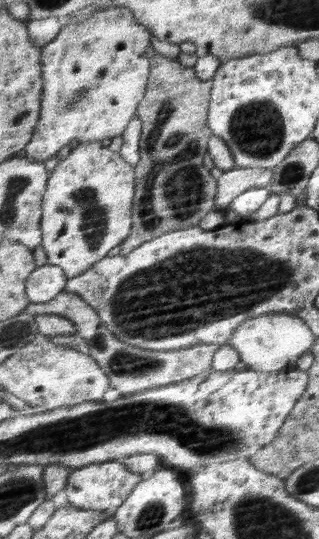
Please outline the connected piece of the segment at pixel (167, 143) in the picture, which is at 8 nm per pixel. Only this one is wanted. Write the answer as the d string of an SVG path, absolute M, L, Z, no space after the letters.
M150 45L146 53L149 59L149 76L147 79L146 94L144 95L141 103L138 108L137 119L141 122L141 137L140 137L140 162L135 165L135 167L140 167L140 187L136 187L136 201L134 207L134 219L135 219L135 229L131 234L131 237L123 243L122 250L120 253L130 255L133 251L136 251L136 247L140 247L146 241L150 239L160 238L162 235L170 233L170 231L176 231L176 229L184 230L189 228L194 228L200 219L210 213L210 211L216 210L215 207L215 197L218 193L217 179L212 177L210 166L204 164L204 157L206 157L206 149L210 139L212 139L213 132L210 131L210 124L208 123L208 110L210 109L210 98L211 91L214 89L214 84L211 81L205 81L198 79L195 75L195 71L190 67L185 67L178 62L178 59L167 58L161 55L158 55L153 47Z

